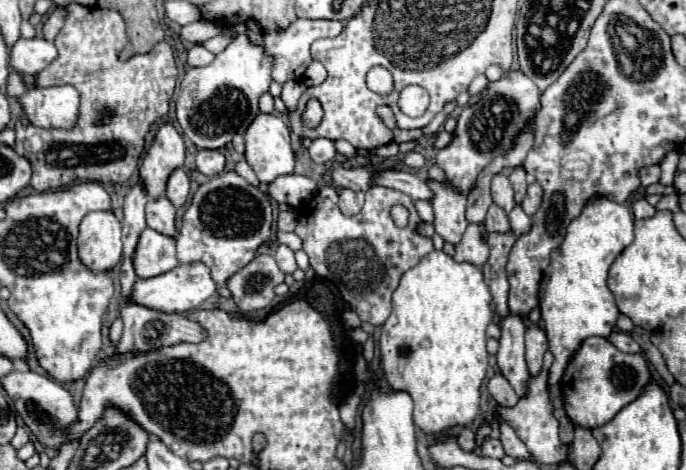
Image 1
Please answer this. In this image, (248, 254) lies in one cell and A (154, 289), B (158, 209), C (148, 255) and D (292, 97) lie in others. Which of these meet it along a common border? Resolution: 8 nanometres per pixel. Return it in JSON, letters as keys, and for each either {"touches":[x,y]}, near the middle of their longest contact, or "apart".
{"A":{"touches":[205,265]},"B":{"touches":[177,228]},"C":{"touches":[176,250]},"D":"apart"}

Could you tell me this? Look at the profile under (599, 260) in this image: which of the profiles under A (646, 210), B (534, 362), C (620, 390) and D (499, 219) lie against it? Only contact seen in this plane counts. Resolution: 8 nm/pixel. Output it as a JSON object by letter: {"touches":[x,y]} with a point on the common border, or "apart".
{"A":{"touches":[631,212]},"B":{"touches":[545,335]},"C":{"touches":[577,350]},"D":"apart"}

